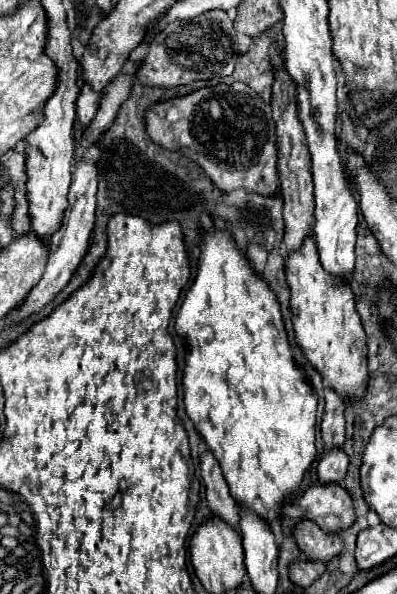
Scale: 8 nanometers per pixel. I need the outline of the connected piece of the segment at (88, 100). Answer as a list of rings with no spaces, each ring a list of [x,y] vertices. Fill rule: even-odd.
[[[87,85],[81,87],[79,99],[77,99],[77,125],[85,127],[91,123],[91,119],[95,117],[95,109],[97,109],[99,99],[101,99],[101,93],[91,91],[91,87],[87,87]]]

